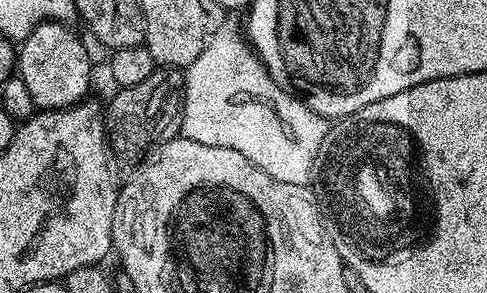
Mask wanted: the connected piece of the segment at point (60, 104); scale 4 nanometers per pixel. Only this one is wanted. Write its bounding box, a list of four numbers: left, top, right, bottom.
[18,20,92,112]

